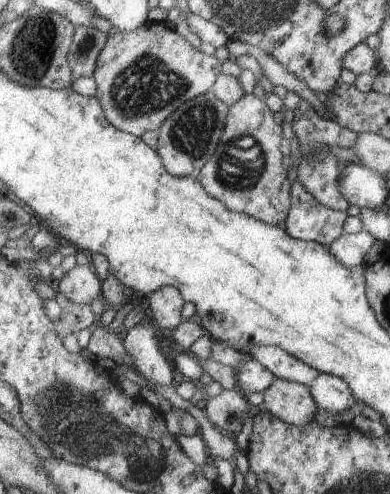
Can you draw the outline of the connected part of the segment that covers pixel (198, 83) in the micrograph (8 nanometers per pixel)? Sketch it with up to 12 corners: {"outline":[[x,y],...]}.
{"outline":[[173,26],[113,27],[94,72],[142,138],[212,91],[221,61]]}

